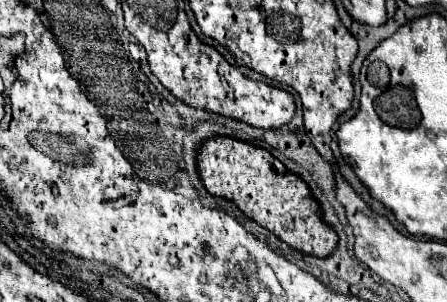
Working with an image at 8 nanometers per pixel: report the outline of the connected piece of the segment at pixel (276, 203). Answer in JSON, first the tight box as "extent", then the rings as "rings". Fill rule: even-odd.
{"extent":[197,136,337,258],"rings":[[[231,136],[207,138],[197,150],[197,176],[209,194],[235,202],[243,214],[303,254],[325,258],[337,244],[337,234],[323,224],[307,184],[259,146]]]}

